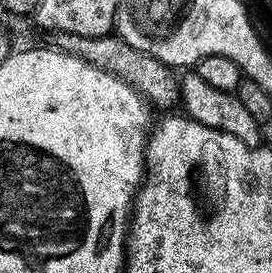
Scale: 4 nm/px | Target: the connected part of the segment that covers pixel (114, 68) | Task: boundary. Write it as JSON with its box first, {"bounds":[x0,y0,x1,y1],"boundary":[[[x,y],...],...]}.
{"bounds":[54,33,180,108],"boundary":[[[58,33],[54,39],[54,46],[58,50],[81,57],[81,61],[89,61],[102,71],[108,71],[111,75],[117,76],[121,81],[128,83],[138,95],[143,96],[152,108],[171,107],[174,103],[176,106],[180,102],[180,80],[176,72],[167,64],[157,61],[157,57],[149,57],[149,53],[141,53],[133,49],[133,45],[129,45],[118,35],[112,33],[101,37],[81,37],[77,33]]]}

